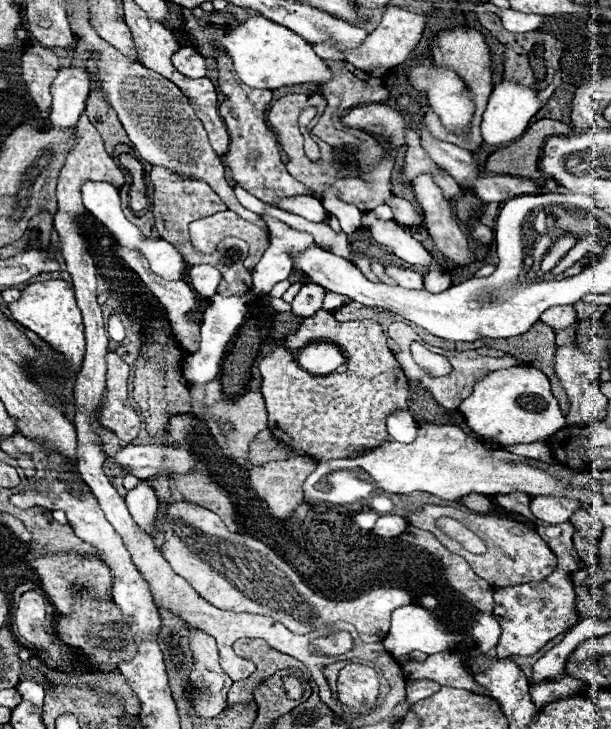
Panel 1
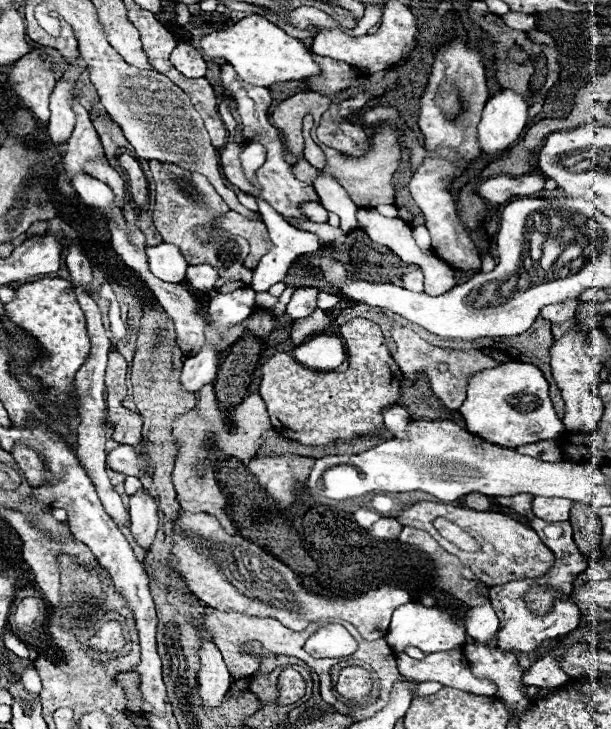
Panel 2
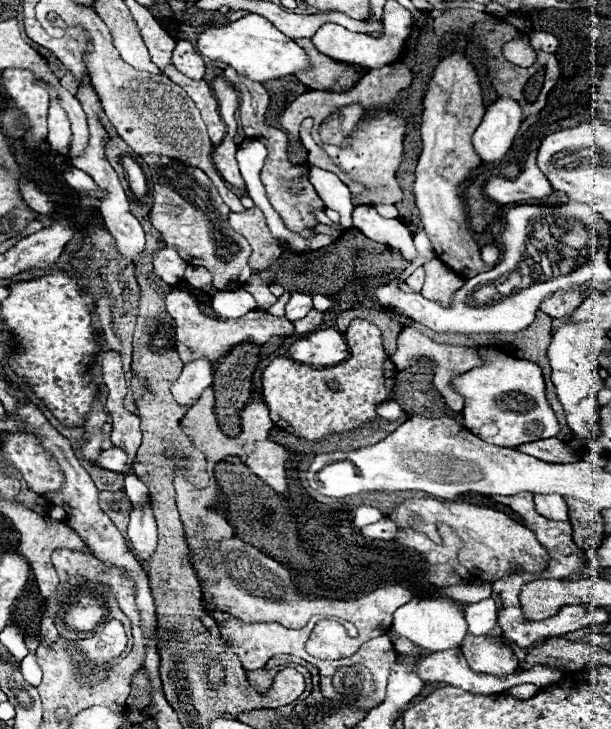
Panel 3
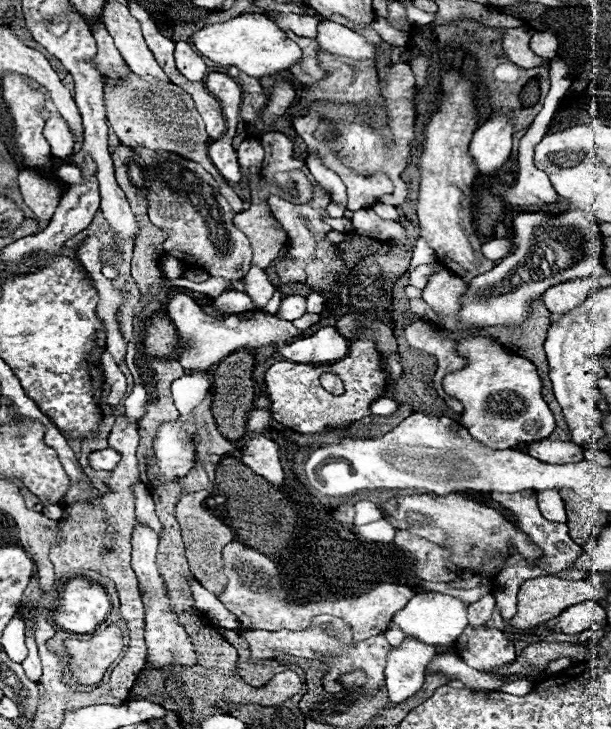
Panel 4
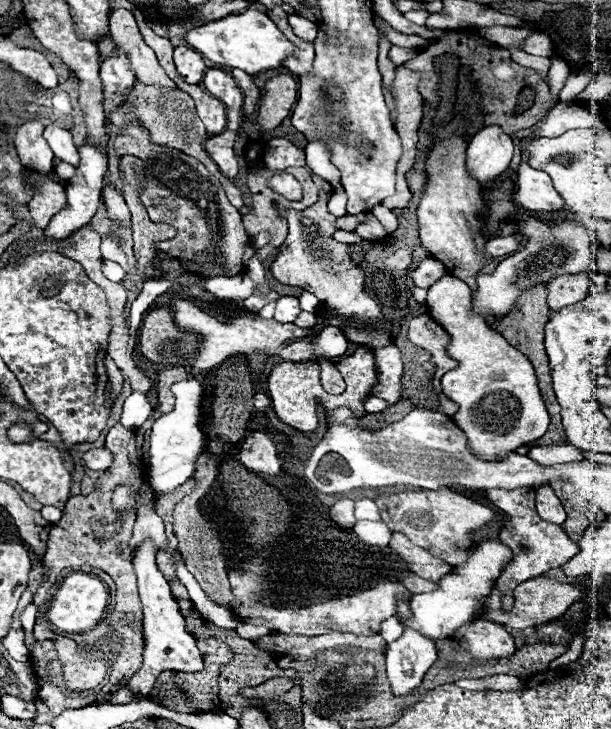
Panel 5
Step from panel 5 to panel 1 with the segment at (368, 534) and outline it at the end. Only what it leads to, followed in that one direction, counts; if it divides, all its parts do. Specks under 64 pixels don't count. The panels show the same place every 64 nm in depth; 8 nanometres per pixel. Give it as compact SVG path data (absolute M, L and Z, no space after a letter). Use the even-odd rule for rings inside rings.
M384 514L376 520L372 532L378 534L378 536L384 536L384 538L394 538L394 536L400 536L406 528L406 520L402 516L394 516L394 514Z

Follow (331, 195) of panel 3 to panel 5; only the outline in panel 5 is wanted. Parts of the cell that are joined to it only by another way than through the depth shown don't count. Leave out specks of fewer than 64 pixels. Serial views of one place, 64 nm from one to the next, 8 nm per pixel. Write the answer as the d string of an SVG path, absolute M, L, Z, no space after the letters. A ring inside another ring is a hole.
M312 140L306 144L304 148L306 152L306 164L308 168L318 174L320 178L324 178L326 182L330 182L334 188L340 186L340 172L336 170L336 166L330 160L330 150L326 142L320 140Z

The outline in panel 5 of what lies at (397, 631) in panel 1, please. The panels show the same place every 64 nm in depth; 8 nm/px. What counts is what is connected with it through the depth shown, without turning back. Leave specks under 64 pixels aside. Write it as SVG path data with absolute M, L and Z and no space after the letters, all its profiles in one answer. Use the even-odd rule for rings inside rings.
M494 540L478 542L464 564L454 566L446 576L438 580L438 586L440 586L438 590L412 596L410 600L412 620L408 620L406 626L422 632L424 636L430 636L432 640L454 636L454 632L462 624L468 624L472 620L476 604L492 592L492 586L496 584L498 576L504 572L510 560L512 560L512 550L506 544L494 542Z

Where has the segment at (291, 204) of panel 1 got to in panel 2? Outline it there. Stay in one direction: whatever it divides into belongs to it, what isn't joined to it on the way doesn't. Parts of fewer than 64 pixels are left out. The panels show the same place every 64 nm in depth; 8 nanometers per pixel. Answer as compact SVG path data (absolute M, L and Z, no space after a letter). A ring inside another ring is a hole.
M304 204L302 212L312 220L312 222L328 222L328 212L320 204Z

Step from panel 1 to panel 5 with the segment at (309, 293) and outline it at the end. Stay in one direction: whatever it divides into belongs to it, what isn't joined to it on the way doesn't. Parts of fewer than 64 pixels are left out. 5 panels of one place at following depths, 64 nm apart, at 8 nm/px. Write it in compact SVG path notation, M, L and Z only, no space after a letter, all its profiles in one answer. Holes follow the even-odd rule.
M280 296L276 300L276 312L274 312L274 320L280 324L288 324L292 322L296 316L300 314L300 304L294 296Z

